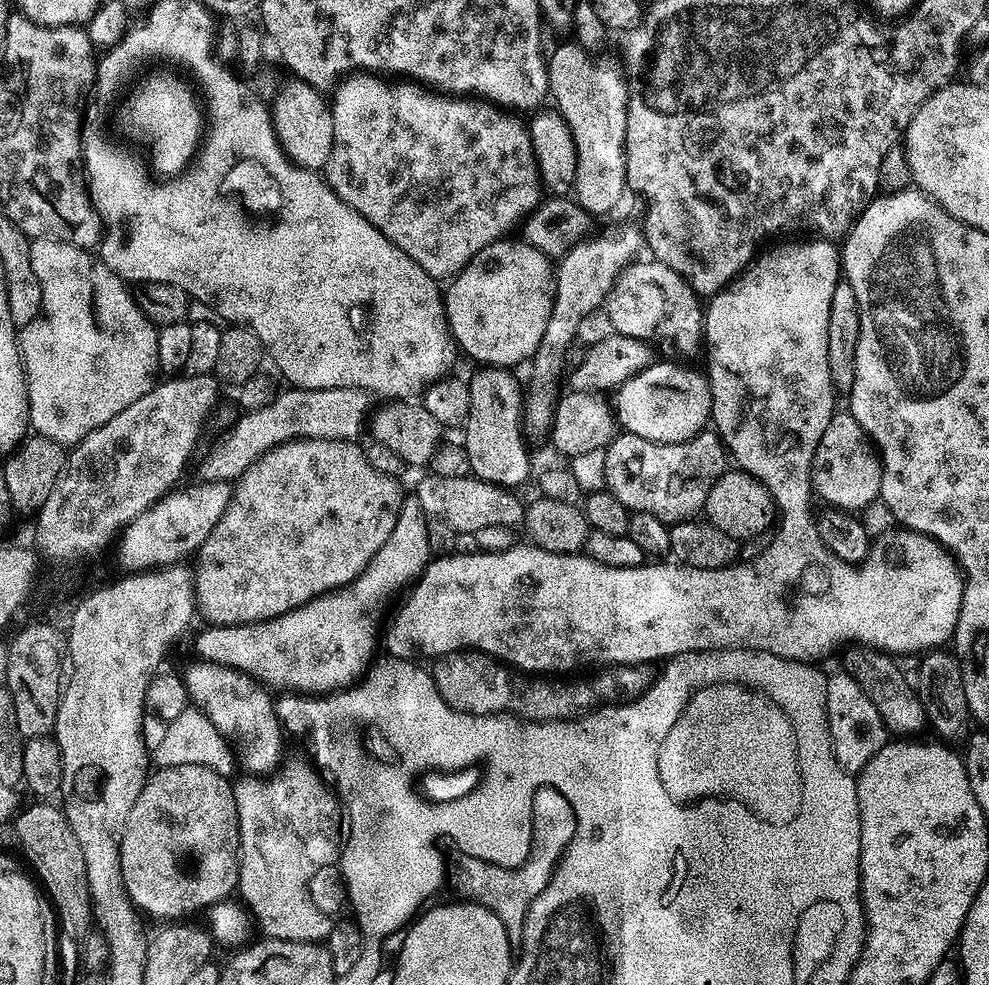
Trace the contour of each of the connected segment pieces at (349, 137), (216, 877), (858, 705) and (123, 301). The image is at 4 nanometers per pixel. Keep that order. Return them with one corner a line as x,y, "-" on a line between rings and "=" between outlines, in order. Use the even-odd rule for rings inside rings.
348,74
335,85
337,88
332,100
330,96
332,134
331,144
322,167
323,179
334,190
334,194
342,198
342,202
346,202
358,214
362,214
362,218
370,221
390,243
398,246
398,250
402,250
411,260
418,262
418,266
422,266
422,270
426,270
430,278
438,282
451,281
452,277
460,273
483,248
490,246
495,240
505,239
511,233
508,231
516,223
517,227
533,210
540,207
542,181
540,169
536,166
532,139
523,119
520,121
518,117
511,116
511,114
516,114
501,110
495,103
485,102
480,98
451,100
450,97
439,96
436,92
424,92
414,82
390,86
378,77
380,76
376,74
=
183,764
153,771
144,784
142,794
126,818
120,843
122,882
128,897
141,913
180,918
183,912
208,908
219,900
227,900
240,882
240,823
236,794
229,777
206,766
=
843,670
831,673
828,676
826,688
826,702
828,729
831,734
832,749
839,765
847,772
858,774
866,762
885,747
890,738
890,733
882,722
881,715
875,709
866,692
858,682
=
43,238
33,239
28,249
30,270
34,270
40,287
40,313
18,332
24,381
28,384
28,422
35,435
75,446
153,388
158,376
158,328
144,317
131,293
124,290
125,281
94,258
91,251

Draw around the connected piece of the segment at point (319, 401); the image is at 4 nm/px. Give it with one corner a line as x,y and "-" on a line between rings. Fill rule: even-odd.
295,386
287,389
289,392
277,391
273,395
271,402
261,408
256,408
252,412
244,412
241,420
233,426
232,432
228,432
212,449
208,452
208,457
200,464
201,481
222,480
233,481
248,469
263,452
278,444
285,444
289,440
297,438
309,438
318,440
351,440
357,439
356,434
360,430
360,422
365,421
366,412
370,400
369,393
359,388
298,388

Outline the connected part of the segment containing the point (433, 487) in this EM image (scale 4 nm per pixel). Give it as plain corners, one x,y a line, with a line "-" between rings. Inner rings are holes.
436,473
419,480
414,495
425,515
442,521
460,533
476,533
483,527
510,525
517,527
523,523
525,503
520,502
517,493
497,484
486,483
471,475
454,478

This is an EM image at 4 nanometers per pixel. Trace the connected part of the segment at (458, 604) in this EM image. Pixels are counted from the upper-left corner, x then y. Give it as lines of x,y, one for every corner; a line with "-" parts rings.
808,238
805,240
808,240
805,242
805,244
788,244
792,242
780,242
777,243
780,244
777,246
777,248
769,247
767,250
761,251
759,255
757,255
756,259
753,260
752,263
749,264
748,267
745,268
744,271
741,272
735,280
732,281
732,283
728,284
724,287
724,289
716,293
715,296
711,297
711,299
707,301
706,307
704,308
704,330
702,333
702,340
706,345
706,348
708,344
708,368
706,367
706,375
708,377
708,385
712,388
712,414
710,417
711,423
714,425
714,431
716,435
719,436
721,440
723,440
727,455
731,457
731,459
732,456
734,459
736,459
735,467
739,469
739,471
749,472
749,474
752,475
755,480
762,482
762,486
766,486
766,490
772,496
772,499
776,502
776,507
780,515
778,520
778,527
775,529
775,532
777,531
776,537
774,537
773,540
770,541
769,544
766,545
765,548
762,549
756,557
753,558
753,560
748,560
745,562
745,564
743,564
743,562
737,562
730,565
729,568
719,568
718,570
698,570
694,566
686,566
685,564
679,562
671,562
672,564
664,564
668,562
645,562
643,564
639,564
637,568
611,568
610,566
600,564
598,561
593,560
592,557
587,554
573,554
571,552
567,552
566,554
554,554
550,550
542,550
541,548
535,547
528,542
517,543
516,547
511,548
510,550
506,550
505,552
478,551
474,554
470,554
469,556
457,556
455,554
451,556
441,556
439,558
433,559
431,563
429,563
428,567
424,569
424,572
420,575
420,579
417,580
415,584
411,585
410,591
407,593
407,596
409,595
408,601
406,601
405,604
401,606
400,613
398,613
397,616
392,620
392,625
390,625
389,628
387,625
387,655
392,658
420,658
416,656
432,656
431,658
439,658
441,656
445,656
446,654
450,654
451,652
459,652
461,650
475,650
478,652
485,652
487,656
495,656
497,660
519,671
527,672
529,674
572,674
575,673
572,672
575,670
575,668
584,668
587,666
587,664
596,664
592,666
636,666
641,662
644,662
640,660
661,660
661,662
664,662
673,656
679,656
685,652
709,652
715,648
749,648
755,652
769,652
770,654
781,656
787,660
800,660
804,664
810,664
813,662
821,662
820,660
826,659
827,656
835,650
835,648
841,647
840,649
843,649
845,646
863,646
877,652
886,652
900,657
908,656
911,654
911,652
918,652
917,654
930,653
933,650
944,646
944,643
947,645
949,641
951,641
952,636
956,633
958,610
962,606
964,578
962,575
962,569
957,563
955,556
953,556
952,553
944,547
944,545
940,544
939,541
937,541
933,536
927,536
922,532
915,532
911,528
905,528
903,526
892,526
881,532
879,536
875,537
875,539
869,543
868,553
866,554
864,560
856,563
850,560
843,560
842,558
838,558
838,554
834,554
832,551
830,551
828,547
824,545
822,538
818,534
818,530
816,529
816,525
814,523
813,513
810,514
808,512
800,512
800,479
802,479
803,476
805,479
806,469
809,467
809,465
811,465
814,454
818,450
818,442
822,438
822,434
826,434
826,426
830,426
830,418
832,417
832,413
837,411
838,408
838,404
836,404
838,394
832,387
832,379
830,378
830,364
828,362
828,355
826,354
826,326
828,325
830,298
834,298
834,286
838,283
841,283
842,280
842,256
838,251
837,245
831,240
822,240
819,238

